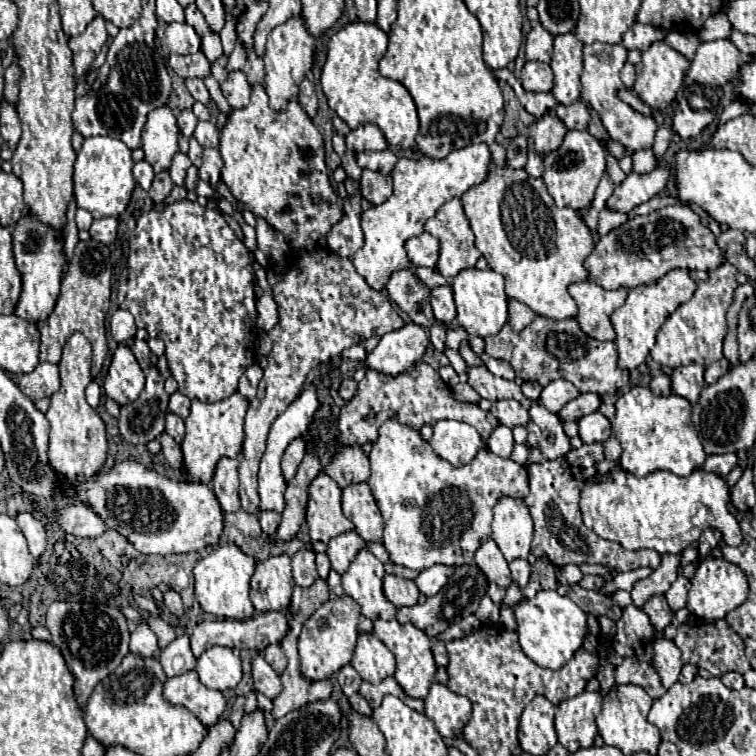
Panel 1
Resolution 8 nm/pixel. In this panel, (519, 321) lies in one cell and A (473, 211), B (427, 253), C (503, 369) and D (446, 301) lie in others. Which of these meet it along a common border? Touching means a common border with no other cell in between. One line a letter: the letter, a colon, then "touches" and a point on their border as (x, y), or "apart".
A: touches (525, 305)
B: apart
C: apart
D: apart

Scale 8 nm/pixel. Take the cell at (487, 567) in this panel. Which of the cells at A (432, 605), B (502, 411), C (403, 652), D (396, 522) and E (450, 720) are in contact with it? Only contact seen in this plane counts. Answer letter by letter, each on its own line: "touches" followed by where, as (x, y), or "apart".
A: touches (481, 571)
B: apart
C: apart
D: touches (477, 549)
E: apart

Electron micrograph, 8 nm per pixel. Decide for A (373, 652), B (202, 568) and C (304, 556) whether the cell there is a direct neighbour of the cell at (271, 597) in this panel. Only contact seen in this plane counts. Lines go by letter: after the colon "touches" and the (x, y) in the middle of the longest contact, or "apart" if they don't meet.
A: apart
B: touches (249, 588)
C: touches (292, 571)

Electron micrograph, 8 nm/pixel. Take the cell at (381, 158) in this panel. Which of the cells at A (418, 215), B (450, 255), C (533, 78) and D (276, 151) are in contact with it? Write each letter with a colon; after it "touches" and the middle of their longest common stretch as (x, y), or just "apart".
A: touches (395, 164)
B: apart
C: apart
D: apart

